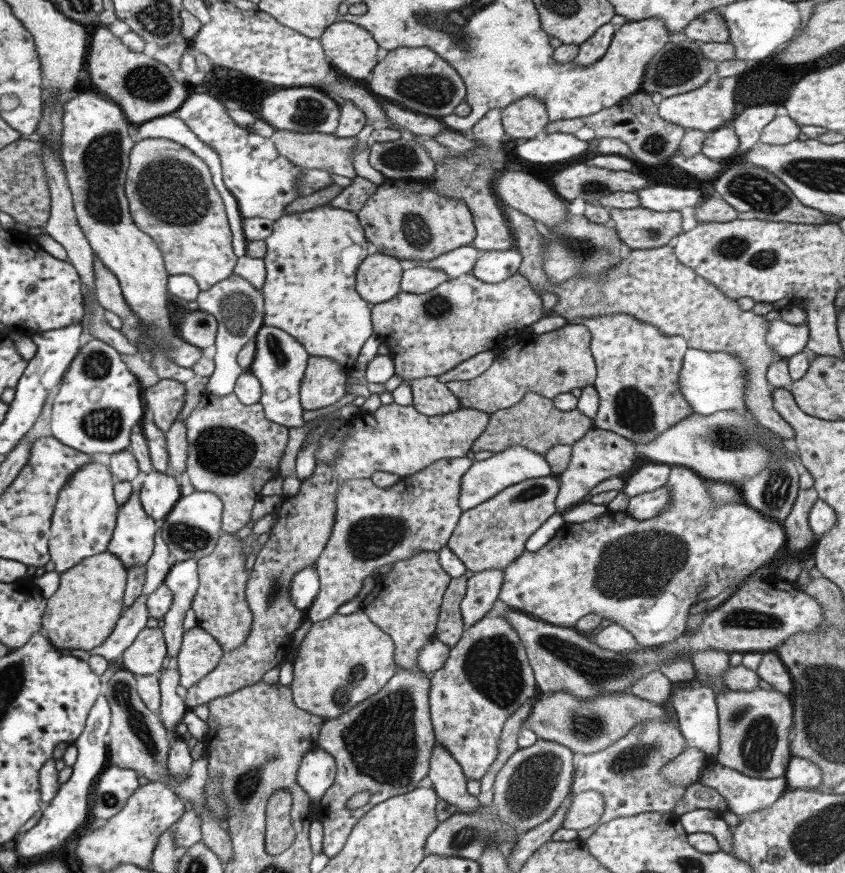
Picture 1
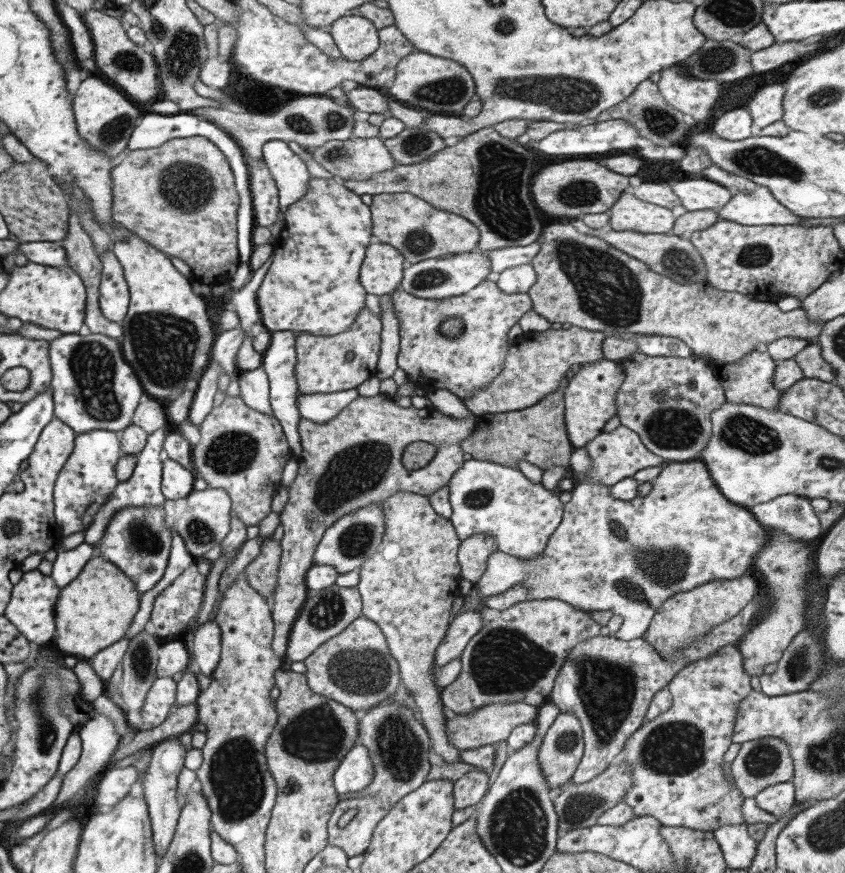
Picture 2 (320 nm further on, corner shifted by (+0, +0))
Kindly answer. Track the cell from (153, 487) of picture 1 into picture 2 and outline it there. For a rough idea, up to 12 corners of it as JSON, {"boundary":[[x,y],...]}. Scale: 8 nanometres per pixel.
{"boundary":[[163,458],[160,489],[165,500],[181,502],[194,472]]}

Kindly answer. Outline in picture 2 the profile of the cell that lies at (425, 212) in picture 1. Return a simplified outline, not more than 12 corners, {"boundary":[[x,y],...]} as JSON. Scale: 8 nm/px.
{"boundary":[[408,192],[376,194],[372,240],[405,261],[476,251],[466,218]]}

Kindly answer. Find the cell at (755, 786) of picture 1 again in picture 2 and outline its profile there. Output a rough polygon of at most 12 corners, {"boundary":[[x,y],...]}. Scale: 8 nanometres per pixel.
{"boundary":[[788,781],[753,796],[761,810],[781,818],[796,803]]}

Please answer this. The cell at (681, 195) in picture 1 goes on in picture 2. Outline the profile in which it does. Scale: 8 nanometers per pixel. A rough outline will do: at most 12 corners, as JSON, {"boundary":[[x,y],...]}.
{"boundary":[[698,176],[670,187],[687,211],[718,211],[730,188]]}

